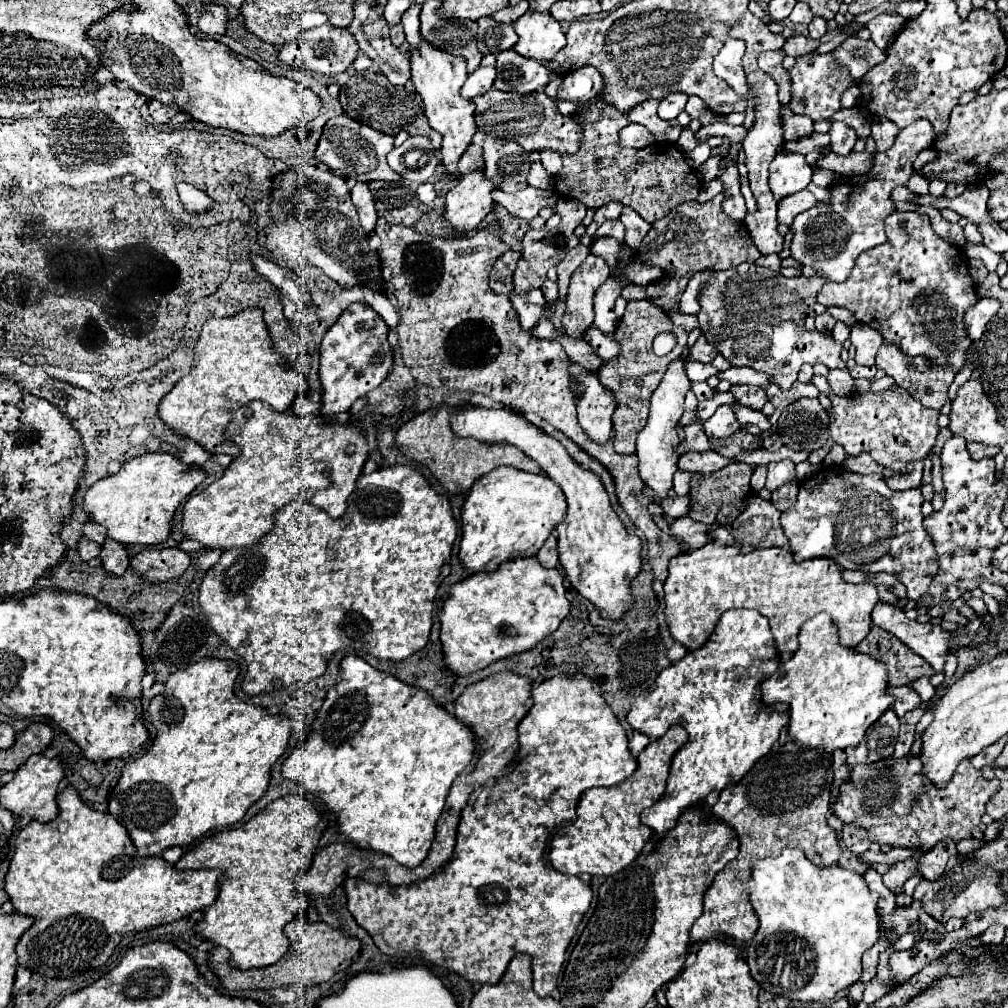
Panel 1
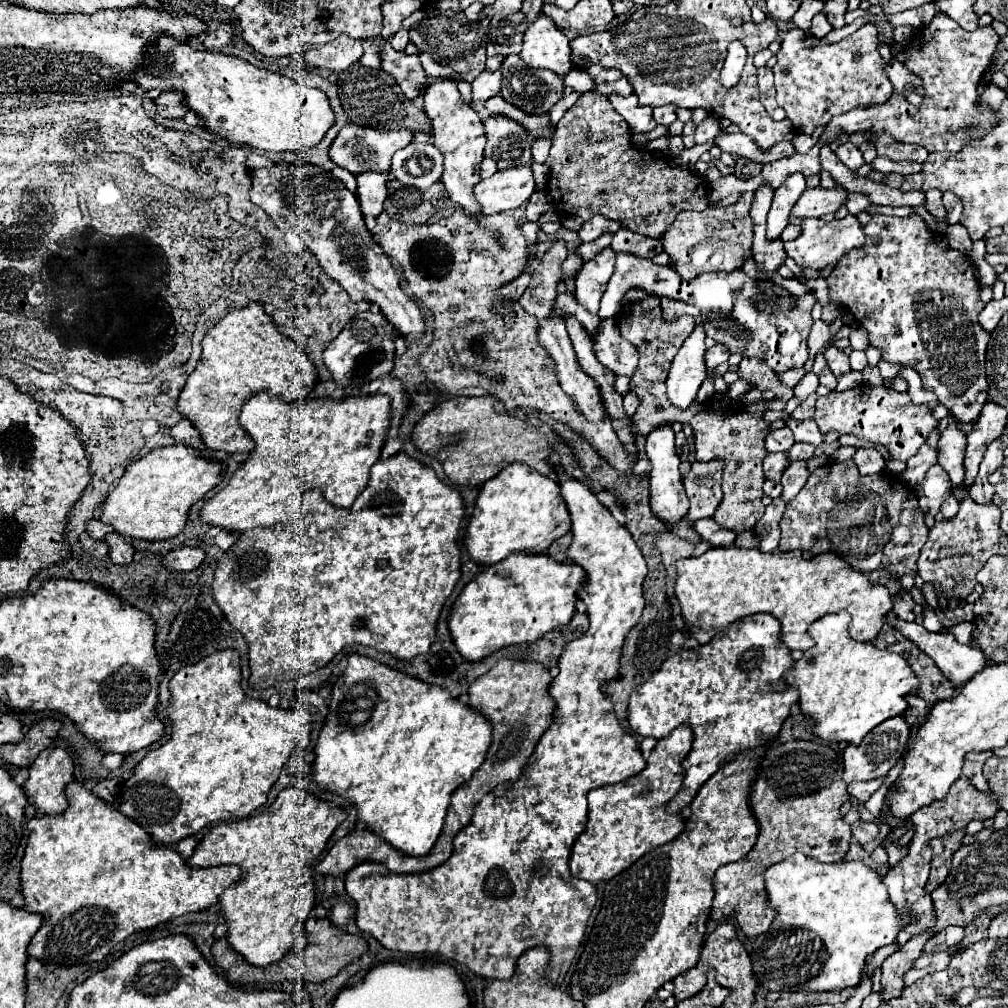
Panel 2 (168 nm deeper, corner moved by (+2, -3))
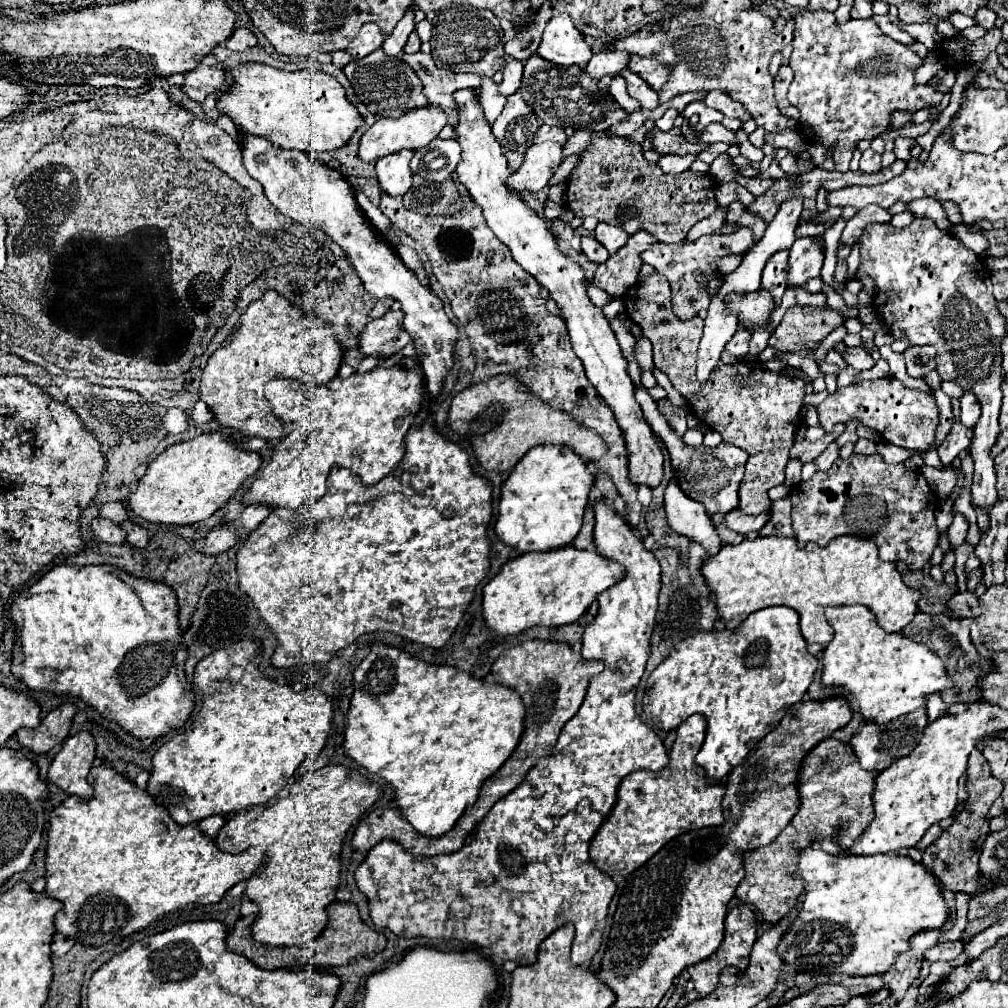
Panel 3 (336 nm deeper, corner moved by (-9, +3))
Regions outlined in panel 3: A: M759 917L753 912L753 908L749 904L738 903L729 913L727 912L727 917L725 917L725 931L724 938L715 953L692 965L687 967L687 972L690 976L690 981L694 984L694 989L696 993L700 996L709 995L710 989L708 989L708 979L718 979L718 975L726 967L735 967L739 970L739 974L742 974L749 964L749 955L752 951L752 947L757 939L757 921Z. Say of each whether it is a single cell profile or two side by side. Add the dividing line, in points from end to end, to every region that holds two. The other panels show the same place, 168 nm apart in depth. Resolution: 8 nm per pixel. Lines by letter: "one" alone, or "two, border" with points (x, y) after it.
A: one

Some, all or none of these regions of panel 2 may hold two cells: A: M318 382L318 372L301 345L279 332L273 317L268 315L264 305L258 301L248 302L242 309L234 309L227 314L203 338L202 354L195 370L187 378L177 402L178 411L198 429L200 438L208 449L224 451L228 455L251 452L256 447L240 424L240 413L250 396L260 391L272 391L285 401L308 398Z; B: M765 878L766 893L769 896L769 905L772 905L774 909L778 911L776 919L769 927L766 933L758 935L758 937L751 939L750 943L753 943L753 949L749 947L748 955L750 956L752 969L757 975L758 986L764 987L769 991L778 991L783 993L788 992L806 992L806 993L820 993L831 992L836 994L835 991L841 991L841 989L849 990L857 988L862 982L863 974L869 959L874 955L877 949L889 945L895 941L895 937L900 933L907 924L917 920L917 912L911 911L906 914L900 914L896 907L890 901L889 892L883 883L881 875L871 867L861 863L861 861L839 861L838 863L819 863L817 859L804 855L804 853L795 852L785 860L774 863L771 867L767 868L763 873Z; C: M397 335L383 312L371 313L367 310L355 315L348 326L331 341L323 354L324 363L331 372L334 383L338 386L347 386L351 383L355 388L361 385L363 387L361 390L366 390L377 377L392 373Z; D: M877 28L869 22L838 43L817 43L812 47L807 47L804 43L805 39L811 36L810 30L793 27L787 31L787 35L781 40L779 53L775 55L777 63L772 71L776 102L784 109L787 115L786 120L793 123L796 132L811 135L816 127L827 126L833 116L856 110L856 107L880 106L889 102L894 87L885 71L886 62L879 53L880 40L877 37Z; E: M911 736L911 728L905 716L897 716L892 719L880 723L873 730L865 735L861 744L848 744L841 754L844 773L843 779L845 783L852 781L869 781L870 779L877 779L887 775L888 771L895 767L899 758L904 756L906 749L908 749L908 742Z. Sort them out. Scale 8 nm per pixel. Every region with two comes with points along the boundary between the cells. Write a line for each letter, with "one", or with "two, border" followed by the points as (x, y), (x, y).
A: one
B: one
C: one
D: one
E: one

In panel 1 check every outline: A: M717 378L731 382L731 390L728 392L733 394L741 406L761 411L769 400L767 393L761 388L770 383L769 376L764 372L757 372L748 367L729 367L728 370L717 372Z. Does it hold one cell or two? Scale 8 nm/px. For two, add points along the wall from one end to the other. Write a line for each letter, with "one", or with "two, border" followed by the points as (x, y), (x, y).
A: two, border (732, 385), (752, 384), (760, 387)

